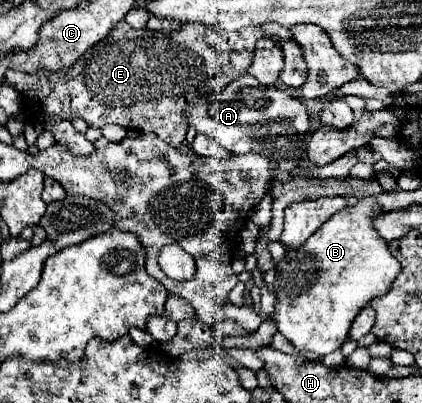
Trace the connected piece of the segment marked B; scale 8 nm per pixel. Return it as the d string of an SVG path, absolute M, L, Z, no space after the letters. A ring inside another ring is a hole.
M360 200L356 206L348 206L324 222L324 226L308 240L300 250L286 250L284 258L276 264L274 292L278 296L272 318L278 324L278 332L298 350L312 352L316 356L338 350L348 338L352 318L364 308L370 298L386 294L400 272L400 262L388 252L388 244L372 226L372 216L380 214L382 208L374 200Z

